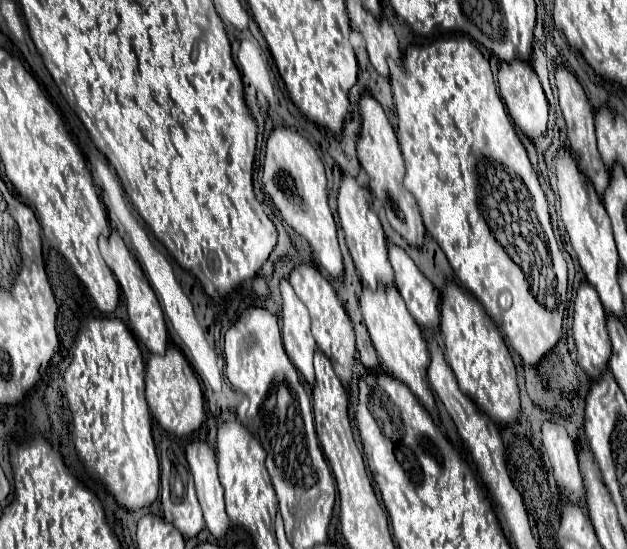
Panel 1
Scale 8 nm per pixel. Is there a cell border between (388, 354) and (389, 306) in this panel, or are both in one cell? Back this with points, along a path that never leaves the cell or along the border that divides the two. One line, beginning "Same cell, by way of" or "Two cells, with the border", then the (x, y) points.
Same cell, by way of (388, 330)

